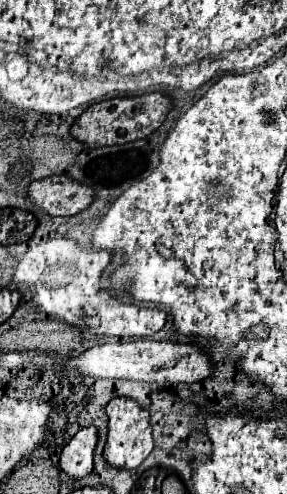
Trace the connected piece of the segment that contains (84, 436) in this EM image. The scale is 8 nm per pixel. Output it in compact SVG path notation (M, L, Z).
M89 426L79 430L63 448L59 466L69 478L83 478L93 470L93 450L97 444L97 428Z

